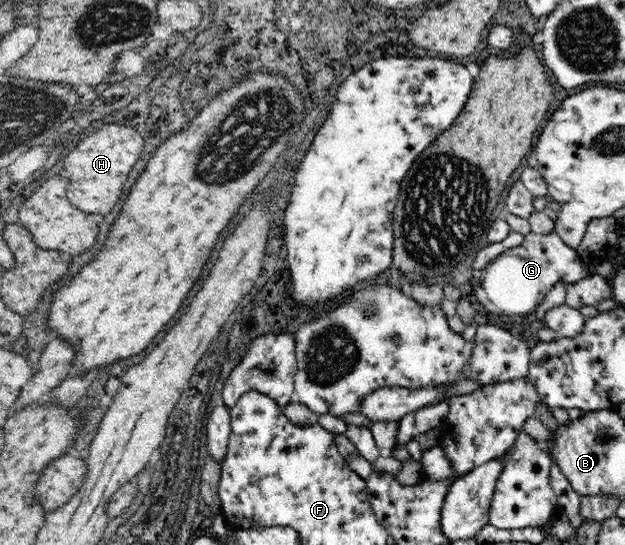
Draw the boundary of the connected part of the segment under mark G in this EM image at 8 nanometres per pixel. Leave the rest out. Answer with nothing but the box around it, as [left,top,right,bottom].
[473,231,591,314]

